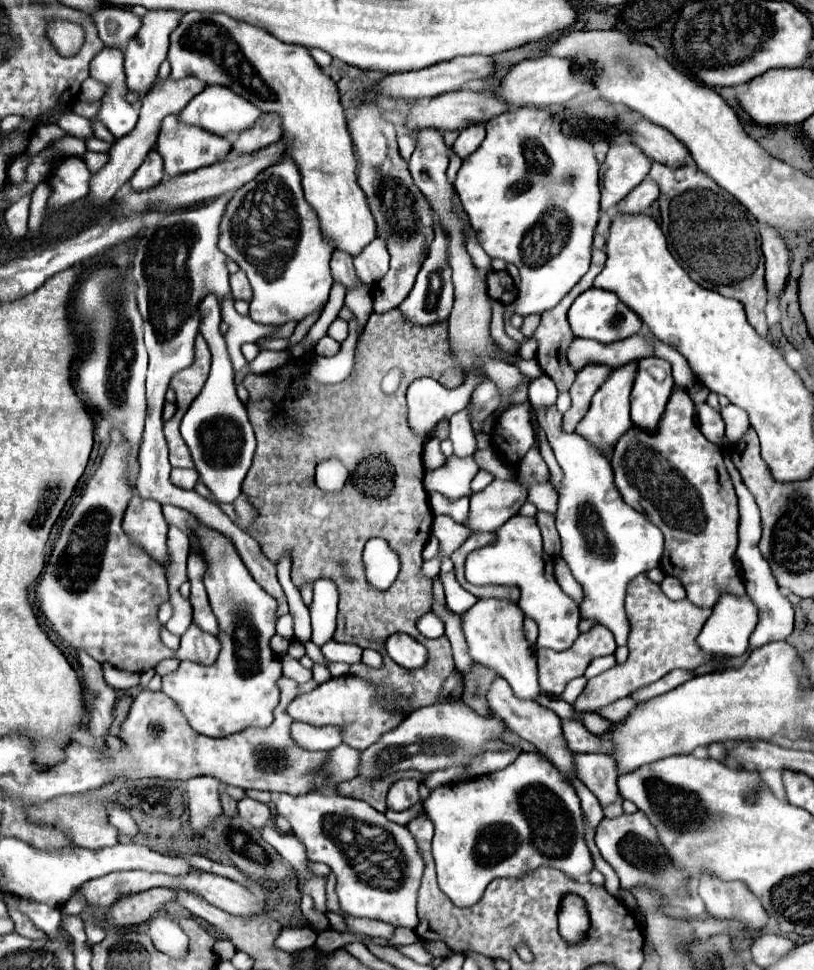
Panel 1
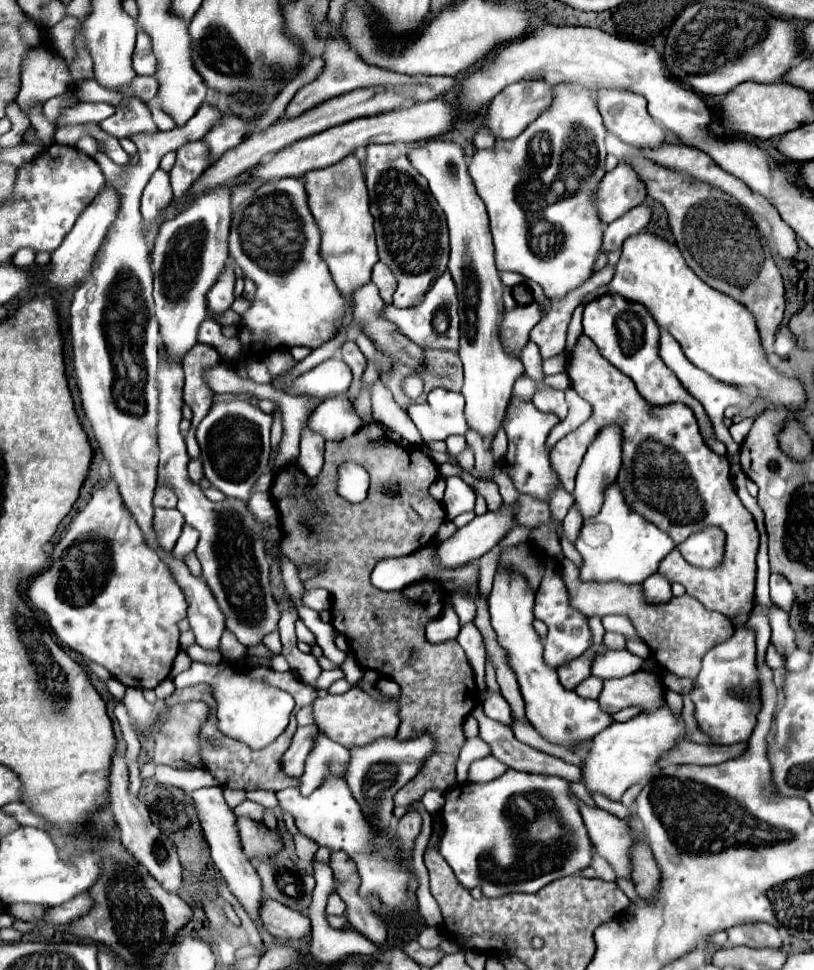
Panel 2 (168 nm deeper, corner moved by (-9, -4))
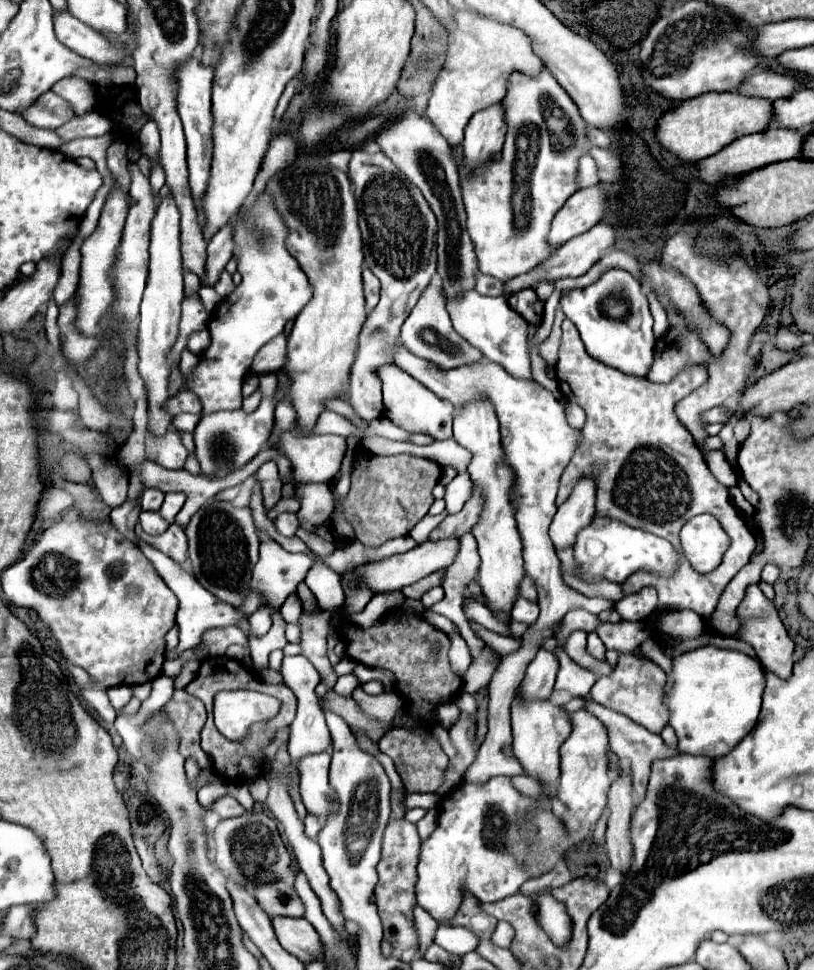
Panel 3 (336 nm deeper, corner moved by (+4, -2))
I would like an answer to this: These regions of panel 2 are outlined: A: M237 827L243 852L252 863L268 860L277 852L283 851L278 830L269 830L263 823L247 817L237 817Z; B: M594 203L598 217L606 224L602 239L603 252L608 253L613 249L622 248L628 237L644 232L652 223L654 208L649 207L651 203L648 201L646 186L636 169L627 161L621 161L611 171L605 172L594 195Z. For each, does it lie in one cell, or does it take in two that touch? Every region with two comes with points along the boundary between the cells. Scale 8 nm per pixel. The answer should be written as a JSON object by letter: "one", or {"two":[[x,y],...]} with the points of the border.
{"A":"one","B":{"two":[[647,201],[635,205],[615,220],[606,224]]}}

